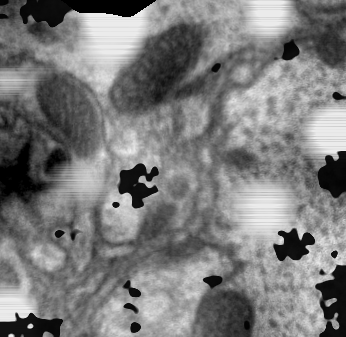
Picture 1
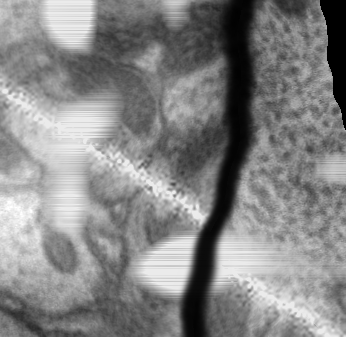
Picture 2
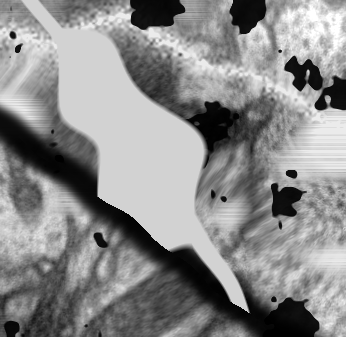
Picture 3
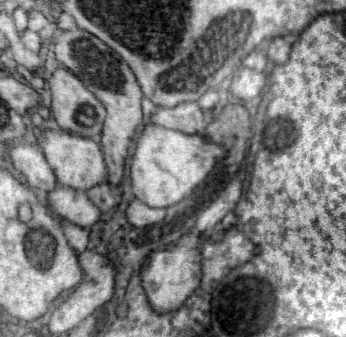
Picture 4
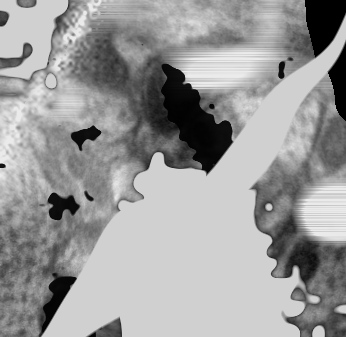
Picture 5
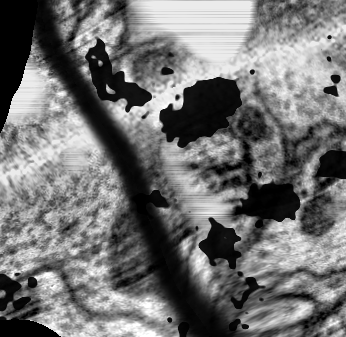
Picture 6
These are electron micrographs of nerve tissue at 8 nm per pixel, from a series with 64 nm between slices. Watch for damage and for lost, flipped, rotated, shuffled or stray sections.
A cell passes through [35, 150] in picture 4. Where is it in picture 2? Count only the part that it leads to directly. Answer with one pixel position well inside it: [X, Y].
[96, 216]

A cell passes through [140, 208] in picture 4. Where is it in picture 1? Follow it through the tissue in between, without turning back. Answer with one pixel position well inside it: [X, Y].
[109, 252]

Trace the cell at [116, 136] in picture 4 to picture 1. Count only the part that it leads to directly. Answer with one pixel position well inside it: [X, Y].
[67, 108]

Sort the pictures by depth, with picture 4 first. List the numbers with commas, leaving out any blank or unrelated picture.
4, 1, 5, 2, 3, 6

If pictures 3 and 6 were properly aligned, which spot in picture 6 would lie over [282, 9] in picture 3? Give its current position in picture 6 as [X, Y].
[69, 4]

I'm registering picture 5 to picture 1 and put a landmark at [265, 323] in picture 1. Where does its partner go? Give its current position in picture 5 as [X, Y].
[28, 332]

